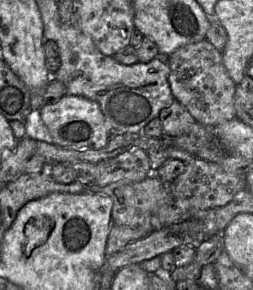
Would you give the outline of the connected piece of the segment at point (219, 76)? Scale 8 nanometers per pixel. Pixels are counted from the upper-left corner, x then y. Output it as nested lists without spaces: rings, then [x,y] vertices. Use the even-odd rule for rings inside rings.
[[[206,38],[184,45],[169,55],[168,77],[173,96],[205,126],[214,126],[236,117],[234,94],[236,84],[230,77],[222,60],[222,53]]]

